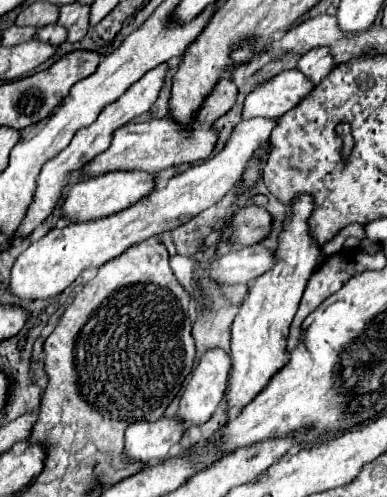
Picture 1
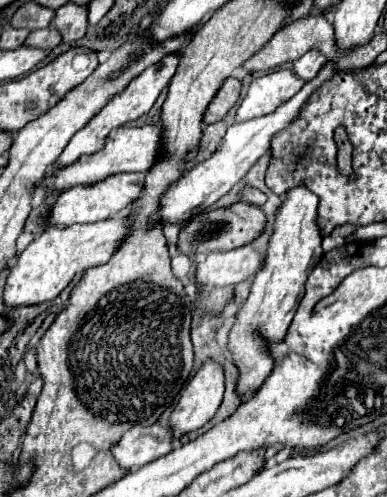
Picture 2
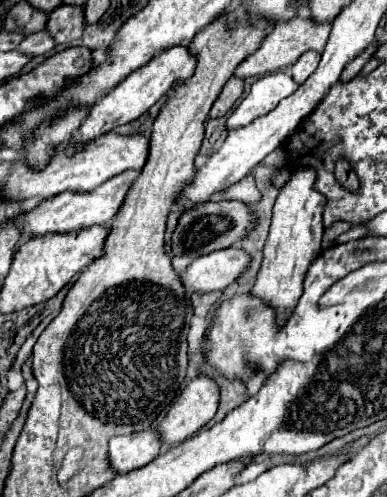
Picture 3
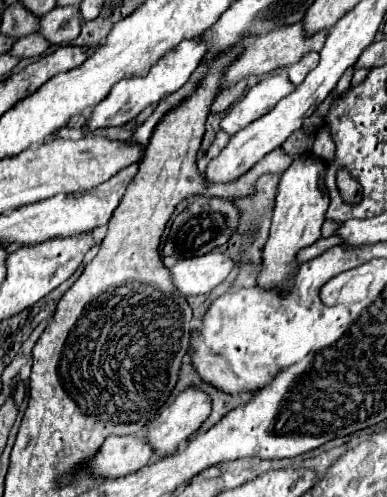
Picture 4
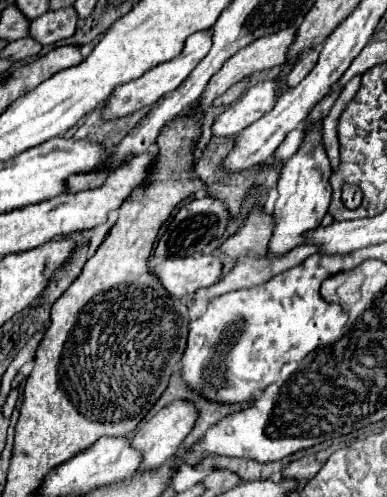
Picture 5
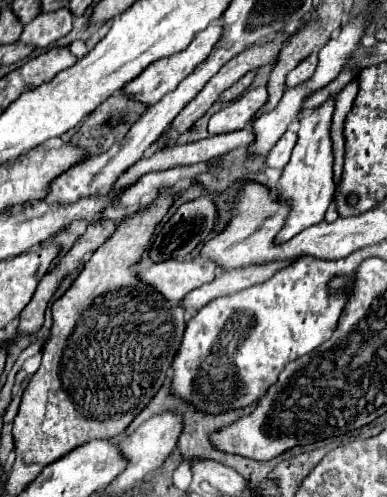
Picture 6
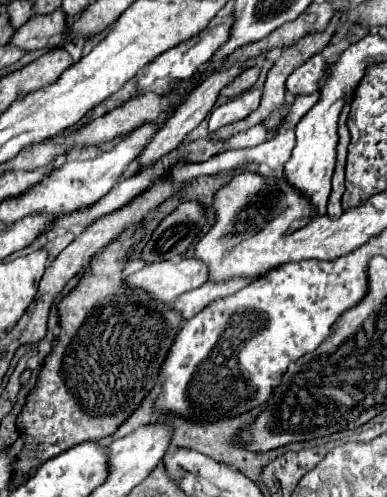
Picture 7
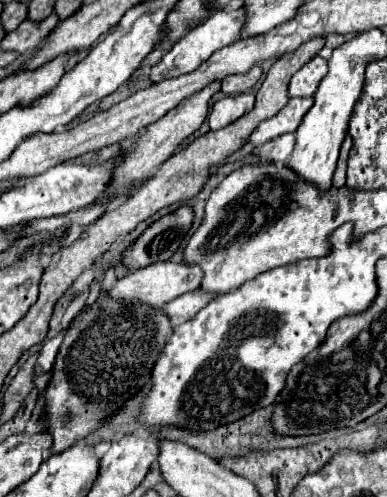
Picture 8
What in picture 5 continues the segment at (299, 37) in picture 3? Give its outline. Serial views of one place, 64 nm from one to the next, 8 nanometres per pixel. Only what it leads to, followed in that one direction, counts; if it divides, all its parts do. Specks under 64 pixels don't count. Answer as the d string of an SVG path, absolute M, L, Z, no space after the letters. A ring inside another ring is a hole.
M284 28L284 32L274 32L272 36L262 36L260 40L254 40L252 44L248 44L248 48L242 48L240 52L236 52L236 56L232 56L232 60L228 60L208 82L206 90L200 96L200 112L210 106L214 102L214 98L218 98L222 92L226 92L230 86L234 86L236 82L240 82L246 76L252 76L254 72L262 72L262 70L270 70L274 66L284 66L288 62L288 50L294 44L294 36L296 36L296 28Z

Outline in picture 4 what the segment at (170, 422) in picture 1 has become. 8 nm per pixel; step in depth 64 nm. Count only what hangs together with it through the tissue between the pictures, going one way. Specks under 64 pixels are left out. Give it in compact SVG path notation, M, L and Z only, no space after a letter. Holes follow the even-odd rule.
M140 434L108 436L104 446L84 468L84 472L102 478L118 478L138 472L152 460L152 456L152 446Z

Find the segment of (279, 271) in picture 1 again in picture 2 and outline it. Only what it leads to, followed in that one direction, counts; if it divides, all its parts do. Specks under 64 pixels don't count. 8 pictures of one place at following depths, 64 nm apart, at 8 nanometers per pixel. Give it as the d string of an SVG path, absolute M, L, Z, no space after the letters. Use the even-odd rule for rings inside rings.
M294 188L286 194L286 200L282 202L276 216L274 234L270 238L264 268L254 276L250 296L236 312L228 350L238 368L236 394L240 396L256 392L270 376L276 364L274 358L270 356L270 346L284 340L286 330L304 296L306 278L310 276L312 268L320 262L320 256L324 254L320 246L322 236L316 226L316 208L318 208L318 196L312 194L308 188Z

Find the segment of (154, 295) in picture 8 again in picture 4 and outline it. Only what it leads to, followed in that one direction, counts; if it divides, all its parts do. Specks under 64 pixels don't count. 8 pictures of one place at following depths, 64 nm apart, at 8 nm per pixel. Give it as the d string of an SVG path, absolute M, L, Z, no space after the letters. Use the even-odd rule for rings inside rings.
M214 250L204 256L180 260L176 266L170 268L170 274L176 288L184 296L196 296L208 294L218 284L222 284L232 272L232 268L234 260L226 252Z

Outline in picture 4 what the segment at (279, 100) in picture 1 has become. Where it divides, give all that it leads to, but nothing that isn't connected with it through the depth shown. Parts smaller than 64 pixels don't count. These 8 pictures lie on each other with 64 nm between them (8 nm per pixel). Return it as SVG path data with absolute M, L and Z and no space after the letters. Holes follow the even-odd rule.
M272 74L270 78L260 80L244 94L244 98L240 102L236 102L226 112L226 116L220 124L222 130L228 134L236 134L250 122L254 122L254 120L262 118L266 112L270 112L278 104L278 100L288 96L290 92L294 92L294 88L296 86L292 86L292 82L282 74Z

